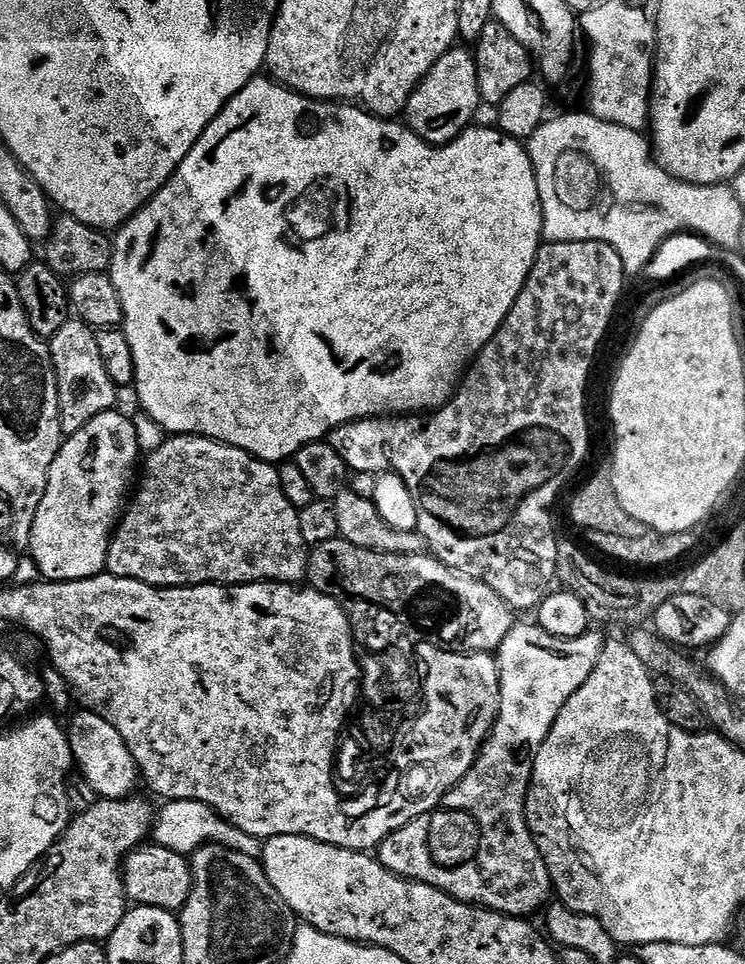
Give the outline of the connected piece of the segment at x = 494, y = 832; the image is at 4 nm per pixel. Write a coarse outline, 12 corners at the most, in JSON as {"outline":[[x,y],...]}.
{"outline":[[513,623],[474,766],[381,842],[404,880],[503,916],[549,903],[536,751],[605,643]]}

